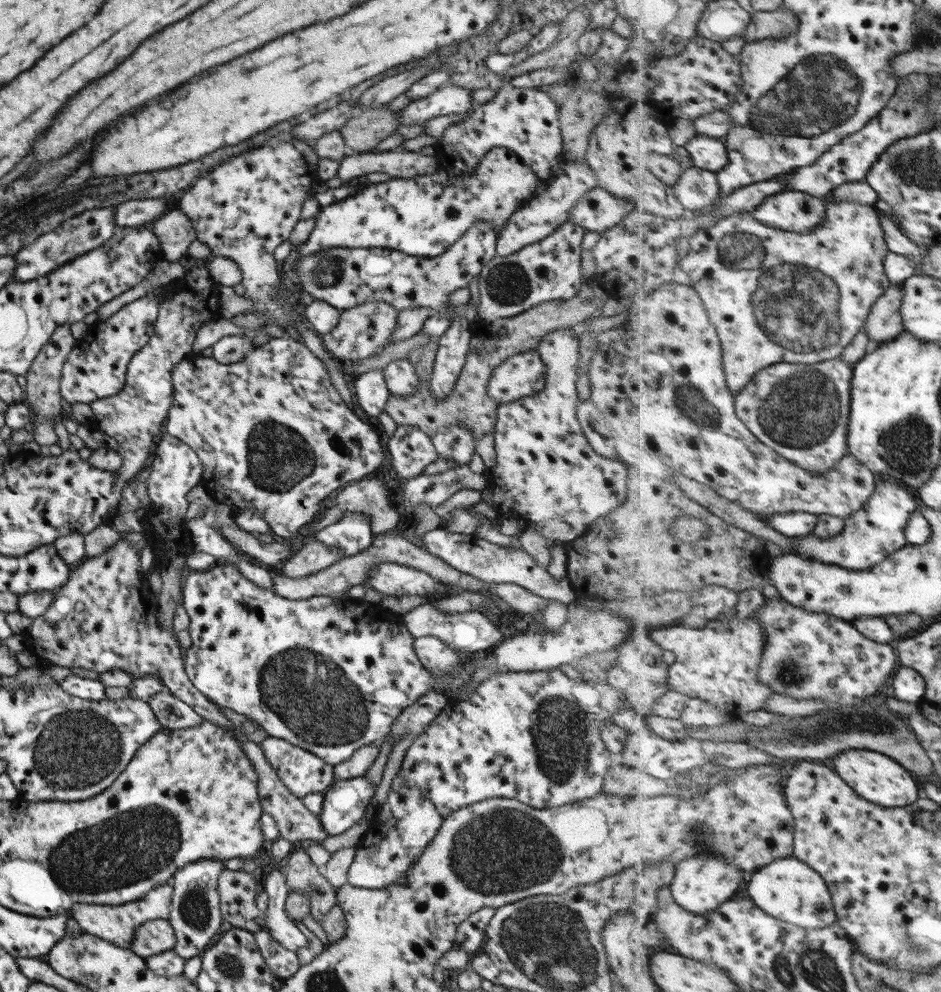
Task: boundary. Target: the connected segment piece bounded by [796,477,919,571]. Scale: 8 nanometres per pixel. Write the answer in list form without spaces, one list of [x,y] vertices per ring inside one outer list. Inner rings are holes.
[[[881,477],[870,500],[861,510],[847,517],[845,528],[836,537],[821,538],[814,532],[798,537],[796,544],[798,554],[849,570],[867,570],[882,564],[909,543],[906,528],[912,513],[919,509],[919,504],[915,496],[905,487],[899,483],[895,484],[887,477]]]

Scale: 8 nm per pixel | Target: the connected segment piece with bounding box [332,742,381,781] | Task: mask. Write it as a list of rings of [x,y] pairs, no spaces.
[[[373,742],[355,750],[347,760],[332,765],[332,773],[337,781],[348,778],[363,777],[379,753],[381,742]]]

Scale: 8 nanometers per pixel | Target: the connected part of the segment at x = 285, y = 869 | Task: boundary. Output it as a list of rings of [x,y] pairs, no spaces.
[[[294,851],[289,853],[282,862],[282,873],[284,874],[285,884],[288,890],[299,892],[300,896],[308,898],[308,914],[310,914],[317,922],[321,922],[327,911],[336,905],[335,888],[333,888],[326,879],[321,875],[313,863],[307,857],[305,851]]]

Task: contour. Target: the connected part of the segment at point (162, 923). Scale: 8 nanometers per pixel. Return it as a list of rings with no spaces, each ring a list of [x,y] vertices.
[[[165,919],[150,920],[134,930],[130,949],[133,954],[144,960],[171,949],[174,942],[173,928]]]

